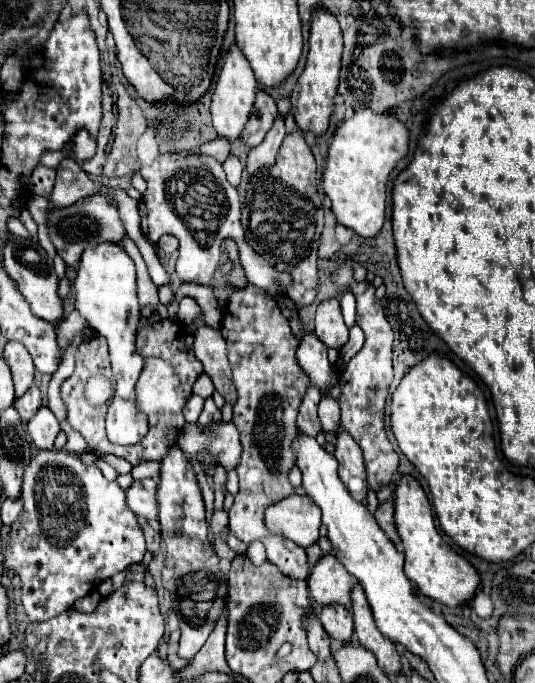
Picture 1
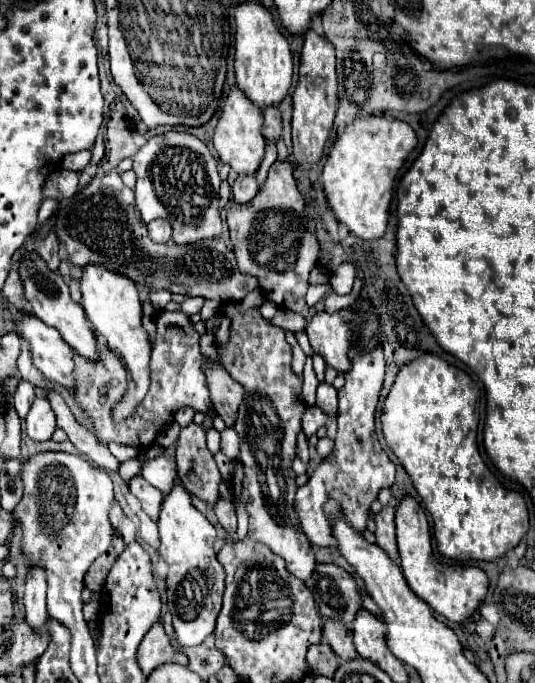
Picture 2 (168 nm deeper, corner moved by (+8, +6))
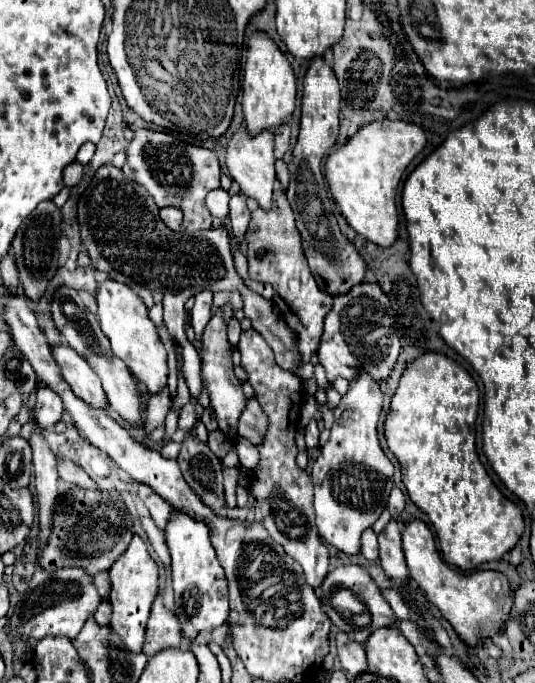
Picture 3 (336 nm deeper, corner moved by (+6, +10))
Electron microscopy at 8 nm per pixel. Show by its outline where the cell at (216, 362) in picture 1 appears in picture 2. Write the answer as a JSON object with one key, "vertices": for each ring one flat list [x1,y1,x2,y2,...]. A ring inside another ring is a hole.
{"vertices":[[211,362,207,366,207,384,213,396,213,404,217,414,225,420,225,424,229,428,233,428,235,418,237,418,237,410,241,406,241,400,245,396,243,386,239,386,239,382,235,382,223,366]]}

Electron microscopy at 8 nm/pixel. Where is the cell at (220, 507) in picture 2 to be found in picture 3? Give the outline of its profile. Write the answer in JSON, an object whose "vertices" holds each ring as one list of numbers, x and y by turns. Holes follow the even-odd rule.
{"vertices":[[223,468,223,487,227,508,235,508,237,482,239,482,239,468]]}

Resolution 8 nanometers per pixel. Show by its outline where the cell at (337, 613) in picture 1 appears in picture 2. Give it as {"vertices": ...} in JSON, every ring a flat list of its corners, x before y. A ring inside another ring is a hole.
{"vertices":[[325,620,323,640,333,648,333,652,335,652,343,662,349,662,349,660,357,658,357,650,355,650,355,646,353,646,351,632,347,632,347,628,345,628,341,622,337,622,337,620]]}

